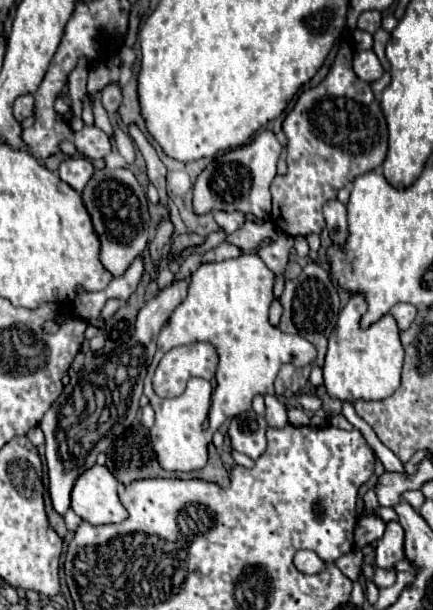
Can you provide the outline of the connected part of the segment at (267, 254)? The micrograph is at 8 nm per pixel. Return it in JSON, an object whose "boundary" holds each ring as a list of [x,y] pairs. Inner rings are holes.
{"boundary":[[[280,235],[276,241],[272,241],[270,245],[258,249],[258,255],[262,257],[262,261],[268,265],[268,269],[276,275],[276,285],[274,285],[274,295],[280,297],[284,291],[284,269],[286,263],[290,259],[290,249],[294,245],[292,237]]]}

